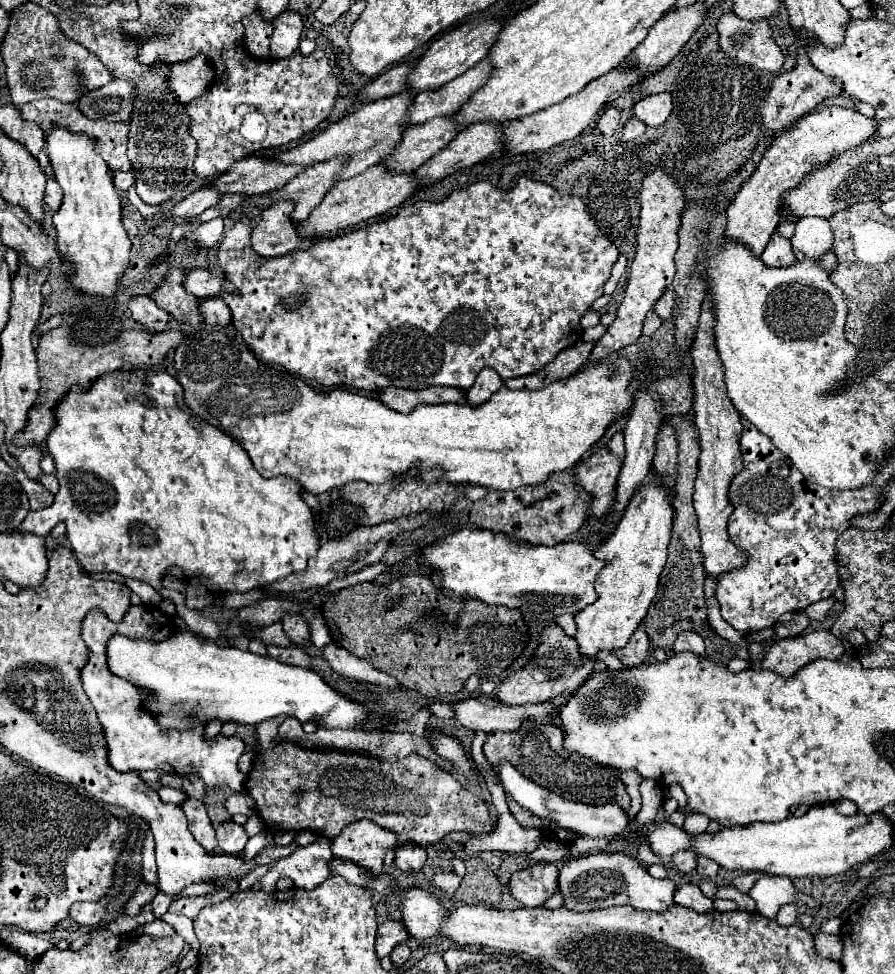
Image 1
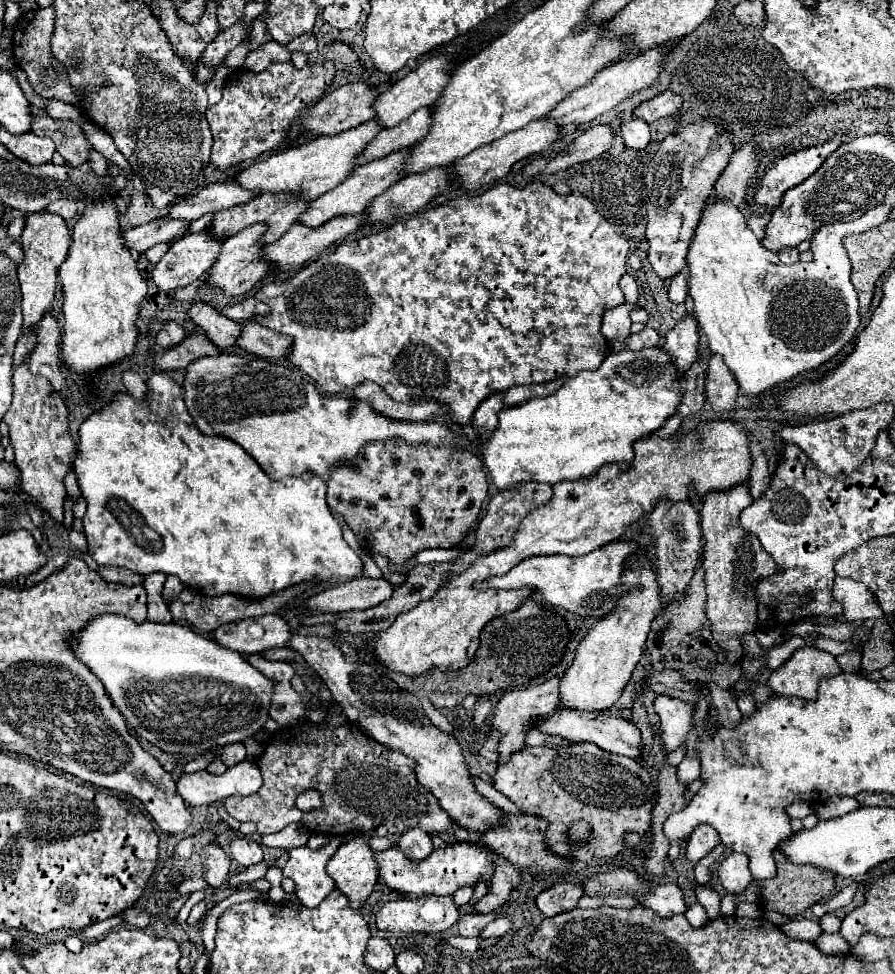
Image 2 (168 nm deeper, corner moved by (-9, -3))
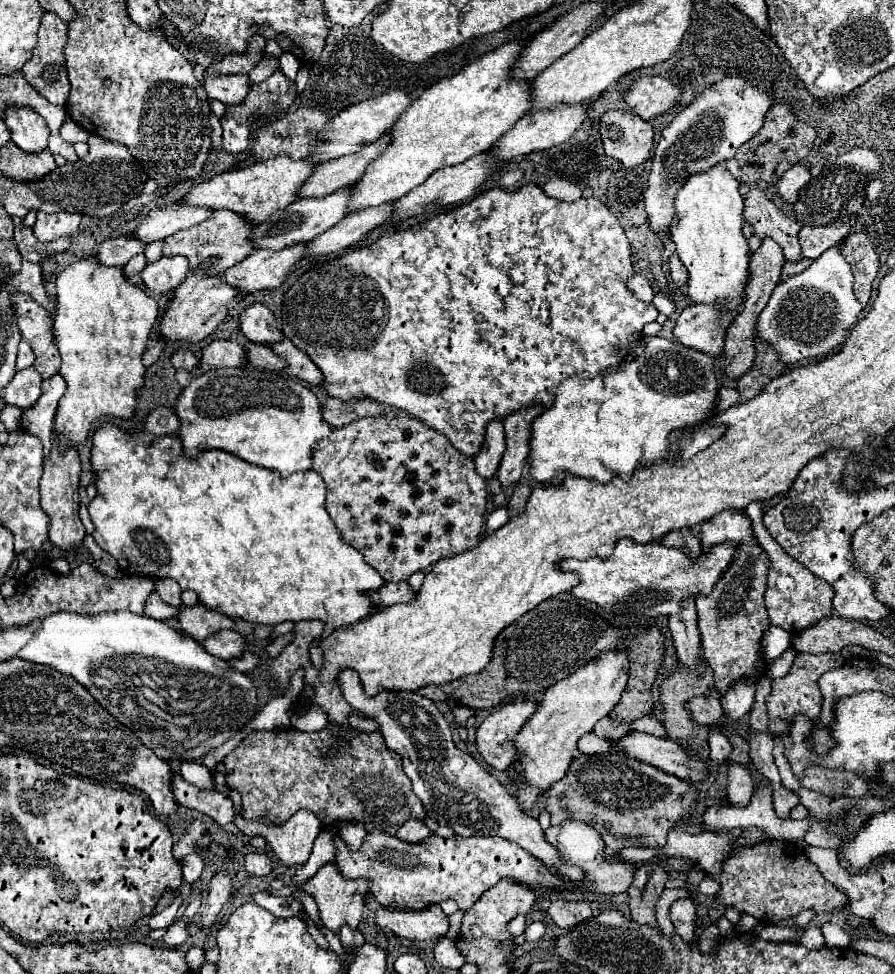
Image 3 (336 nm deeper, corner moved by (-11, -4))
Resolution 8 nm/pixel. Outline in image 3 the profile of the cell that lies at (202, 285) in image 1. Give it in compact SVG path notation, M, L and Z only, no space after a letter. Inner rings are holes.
M253 304L251 308L247 308L247 312L243 312L241 332L249 342L263 346L283 340L283 332L277 328L273 312L263 304Z

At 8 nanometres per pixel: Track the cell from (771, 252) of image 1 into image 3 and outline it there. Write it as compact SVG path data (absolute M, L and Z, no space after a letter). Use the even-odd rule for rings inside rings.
M751 186L745 194L743 220L752 224L753 234L760 240L765 237L773 238L783 248L783 254L789 262L801 260L801 246L797 240L801 224L787 218L757 186Z

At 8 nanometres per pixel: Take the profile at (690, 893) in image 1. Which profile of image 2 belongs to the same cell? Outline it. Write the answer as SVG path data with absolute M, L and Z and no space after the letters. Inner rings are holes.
M693 903L693 905L687 909L685 917L689 919L689 923L693 923L693 927L701 927L701 925L705 925L705 923L709 921L707 911L705 911L705 907L703 907L701 903Z

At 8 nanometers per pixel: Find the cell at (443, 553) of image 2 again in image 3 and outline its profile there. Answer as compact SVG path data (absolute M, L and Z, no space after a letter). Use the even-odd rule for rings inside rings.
M497 508L497 510L491 512L489 518L487 518L487 532L485 532L485 534L495 532L495 530L501 528L507 520L509 520L509 510L507 510L507 508Z

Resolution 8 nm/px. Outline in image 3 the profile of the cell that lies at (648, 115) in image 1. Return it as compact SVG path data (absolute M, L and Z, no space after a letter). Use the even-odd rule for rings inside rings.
M661 76L639 78L631 82L627 92L623 92L623 100L643 120L651 120L661 112L673 108L679 96L681 96L681 90Z

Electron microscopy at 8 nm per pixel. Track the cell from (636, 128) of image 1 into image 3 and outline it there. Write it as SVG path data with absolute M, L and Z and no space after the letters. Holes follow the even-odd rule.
M609 110L599 120L603 150L627 168L645 162L653 148L653 126L631 110Z

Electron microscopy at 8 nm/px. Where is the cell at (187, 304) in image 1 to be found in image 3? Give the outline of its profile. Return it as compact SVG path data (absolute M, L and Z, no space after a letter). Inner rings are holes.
M247 344L247 360L253 366L259 366L271 372L281 372L287 368L287 362L281 356L277 356L271 348L263 348L259 344Z

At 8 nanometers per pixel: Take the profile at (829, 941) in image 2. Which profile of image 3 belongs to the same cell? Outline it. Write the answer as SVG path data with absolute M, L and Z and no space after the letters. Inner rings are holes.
M807 926L805 932L803 932L799 938L795 938L793 942L803 944L803 946L809 948L809 950L819 950L819 948L825 946L823 932L821 932L821 928L817 928L817 926Z

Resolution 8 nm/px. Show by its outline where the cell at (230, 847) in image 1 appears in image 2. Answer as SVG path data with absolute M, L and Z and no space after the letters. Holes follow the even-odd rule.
M237 835L237 837L231 841L229 851L231 851L231 857L233 857L241 867L249 867L249 865L255 865L255 863L261 863L261 861L263 861L261 845L259 845L257 841L253 841L251 837L245 837L245 835Z

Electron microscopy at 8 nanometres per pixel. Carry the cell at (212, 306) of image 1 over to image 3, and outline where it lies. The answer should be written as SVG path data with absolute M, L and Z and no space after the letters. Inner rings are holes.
M283 340L279 344L271 346L275 354L279 354L281 358L285 358L289 362L289 368L285 370L289 376L299 378L311 386L323 386L323 374L319 372L319 368L309 360L309 356L305 352L301 352L299 348L295 348L291 344L291 340Z

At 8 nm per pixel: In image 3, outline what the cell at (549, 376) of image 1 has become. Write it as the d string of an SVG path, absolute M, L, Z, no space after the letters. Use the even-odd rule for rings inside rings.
M539 406L529 408L523 412L517 412L515 416L509 416L505 420L505 438L507 438L507 450L503 454L501 466L497 470L497 478L503 486L513 486L521 480L525 460L529 456L529 438L531 438L531 420L539 416Z

